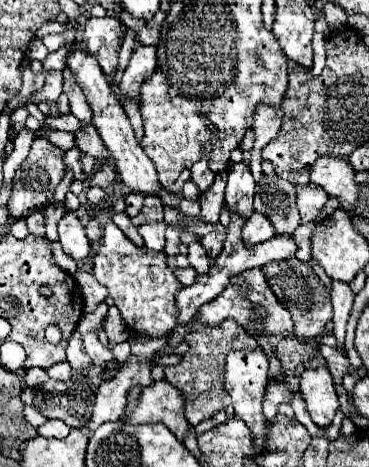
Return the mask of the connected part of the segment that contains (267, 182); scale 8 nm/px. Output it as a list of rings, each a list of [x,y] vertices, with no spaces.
[[[263,178],[255,192],[255,210],[271,218],[275,234],[291,234],[299,226],[295,206],[295,190],[291,182],[281,178]]]

